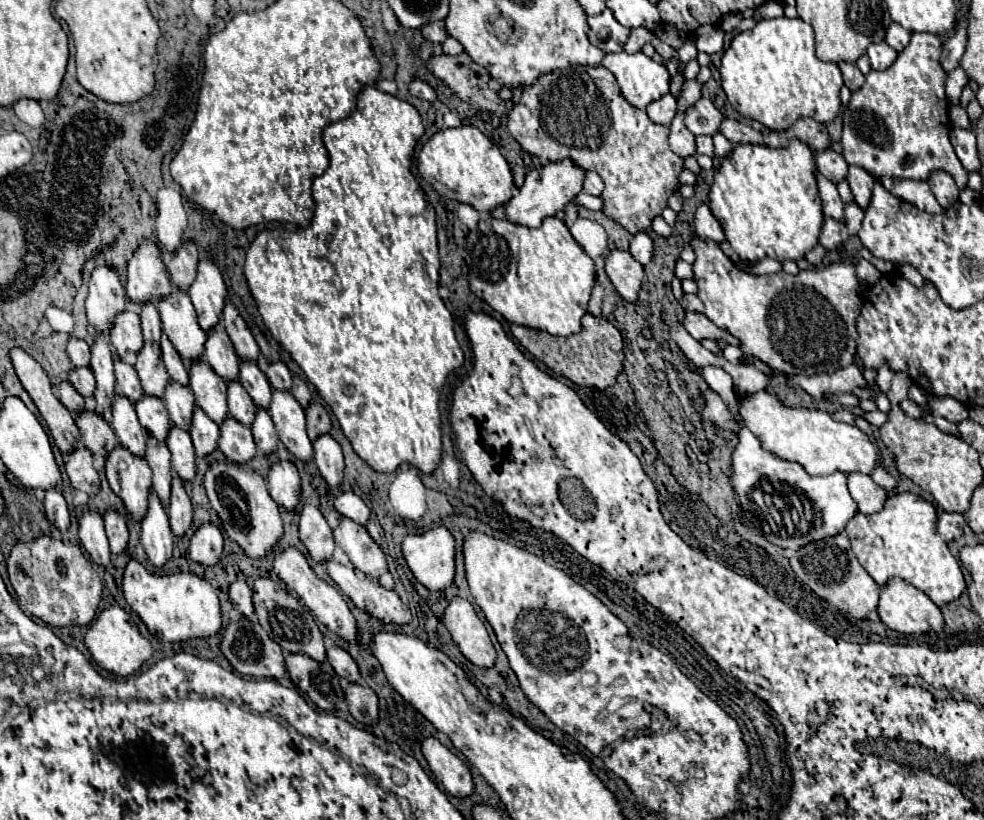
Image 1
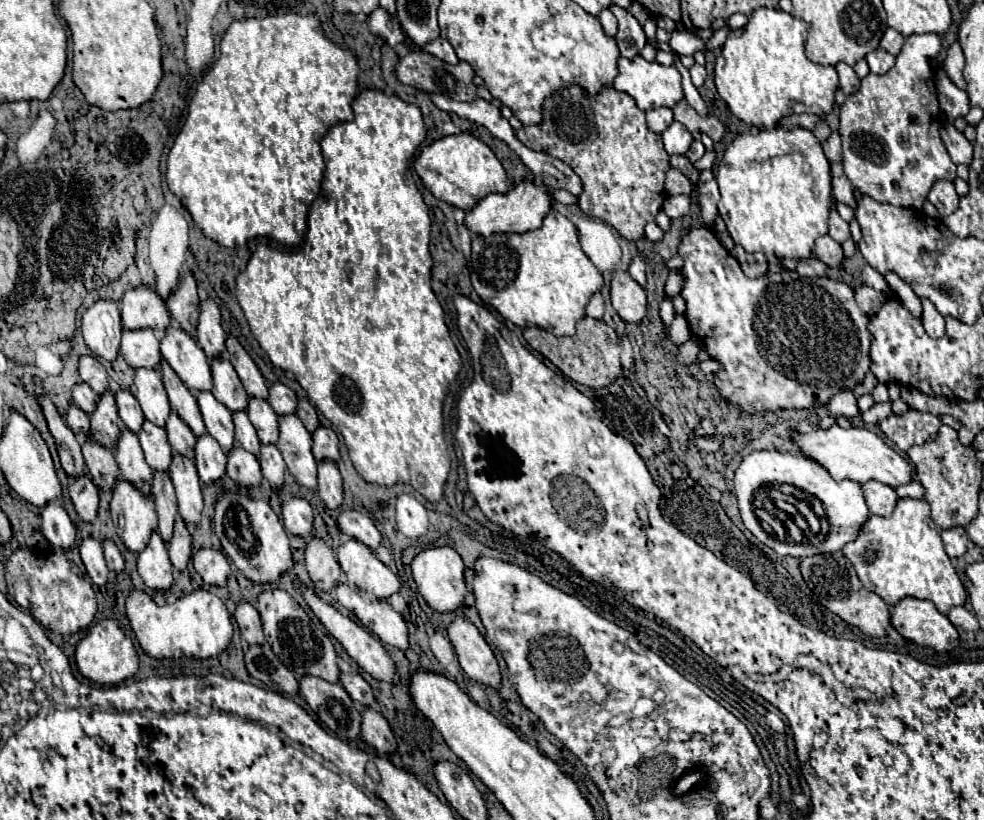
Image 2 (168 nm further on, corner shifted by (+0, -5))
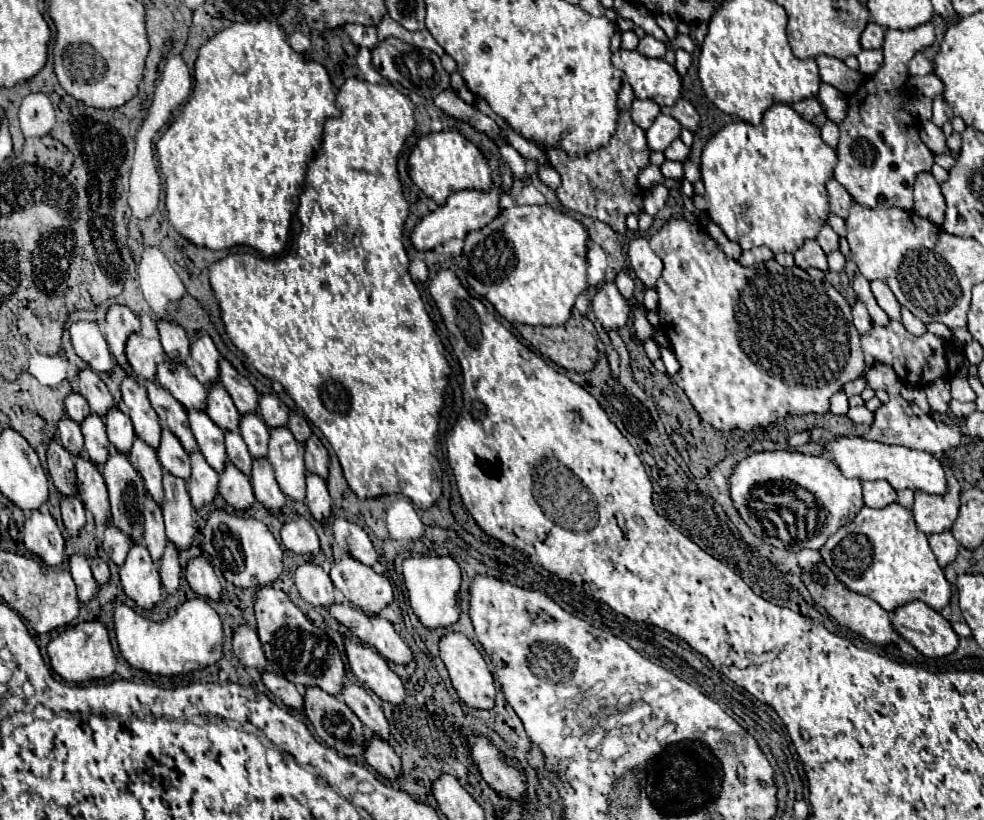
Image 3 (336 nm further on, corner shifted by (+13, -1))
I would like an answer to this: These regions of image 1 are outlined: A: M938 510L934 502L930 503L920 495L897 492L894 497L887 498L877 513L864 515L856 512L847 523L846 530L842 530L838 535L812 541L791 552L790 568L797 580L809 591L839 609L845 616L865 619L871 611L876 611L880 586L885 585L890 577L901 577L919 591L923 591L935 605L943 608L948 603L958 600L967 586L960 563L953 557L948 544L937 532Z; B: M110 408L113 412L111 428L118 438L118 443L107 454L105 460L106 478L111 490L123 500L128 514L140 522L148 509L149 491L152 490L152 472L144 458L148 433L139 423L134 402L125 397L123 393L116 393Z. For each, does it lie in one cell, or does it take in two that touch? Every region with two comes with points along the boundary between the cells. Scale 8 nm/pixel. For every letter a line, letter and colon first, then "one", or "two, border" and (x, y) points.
A: two, border (846, 530), (850, 547), (858, 562), (879, 586)
B: two, border (118, 442), (120, 441), (134, 454), (139, 454), (143, 457)

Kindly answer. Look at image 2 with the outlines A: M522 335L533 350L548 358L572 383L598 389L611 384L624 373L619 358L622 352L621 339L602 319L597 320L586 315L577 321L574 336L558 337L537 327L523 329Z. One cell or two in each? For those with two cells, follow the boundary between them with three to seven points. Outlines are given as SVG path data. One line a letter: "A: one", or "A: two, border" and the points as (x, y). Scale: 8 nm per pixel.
A: one

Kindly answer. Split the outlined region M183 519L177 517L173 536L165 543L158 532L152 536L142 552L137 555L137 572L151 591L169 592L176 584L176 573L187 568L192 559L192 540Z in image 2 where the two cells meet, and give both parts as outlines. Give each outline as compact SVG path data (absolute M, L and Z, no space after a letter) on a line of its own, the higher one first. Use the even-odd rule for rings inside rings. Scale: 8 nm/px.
M177 517L173 536L168 543L168 556L175 573L185 570L192 559L192 537L187 529L183 519Z
M156 531L152 532L147 547L137 555L137 572L151 591L169 592L173 590L171 584L176 584L176 573L168 556L168 543Z

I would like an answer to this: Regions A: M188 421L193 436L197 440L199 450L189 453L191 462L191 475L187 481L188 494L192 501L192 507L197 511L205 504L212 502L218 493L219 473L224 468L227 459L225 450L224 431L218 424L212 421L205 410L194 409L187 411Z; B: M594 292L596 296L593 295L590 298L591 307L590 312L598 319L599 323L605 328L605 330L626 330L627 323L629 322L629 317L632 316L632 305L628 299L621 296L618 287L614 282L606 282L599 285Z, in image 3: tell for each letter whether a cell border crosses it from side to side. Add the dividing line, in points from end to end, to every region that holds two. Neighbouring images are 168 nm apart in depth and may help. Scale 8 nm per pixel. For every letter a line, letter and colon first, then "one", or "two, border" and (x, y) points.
A: two, border (199, 449), (203, 458), (218, 473)
B: one

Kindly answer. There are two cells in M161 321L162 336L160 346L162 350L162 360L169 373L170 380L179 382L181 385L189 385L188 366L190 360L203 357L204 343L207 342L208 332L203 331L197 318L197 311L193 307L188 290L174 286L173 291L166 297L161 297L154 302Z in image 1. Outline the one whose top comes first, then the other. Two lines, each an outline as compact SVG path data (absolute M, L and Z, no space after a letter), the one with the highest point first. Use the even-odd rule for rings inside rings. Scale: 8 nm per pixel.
M174 286L169 295L154 305L161 317L162 332L167 334L184 364L188 367L190 360L203 357L208 332L199 324L188 290Z
M162 332L160 346L162 350L162 360L165 362L165 368L167 368L170 380L179 382L181 385L189 385L188 368L165 332Z

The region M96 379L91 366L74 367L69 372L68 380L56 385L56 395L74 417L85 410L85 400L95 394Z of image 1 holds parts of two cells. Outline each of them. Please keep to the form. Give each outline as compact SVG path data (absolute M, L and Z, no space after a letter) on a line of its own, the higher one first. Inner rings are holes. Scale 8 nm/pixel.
M91 366L74 367L69 372L68 381L76 387L76 391L80 392L84 399L94 396L96 379Z
M62 380L61 383L56 385L55 390L61 403L72 412L74 417L85 410L85 400L83 396L80 395L80 392L76 391L76 387L73 387L70 381Z

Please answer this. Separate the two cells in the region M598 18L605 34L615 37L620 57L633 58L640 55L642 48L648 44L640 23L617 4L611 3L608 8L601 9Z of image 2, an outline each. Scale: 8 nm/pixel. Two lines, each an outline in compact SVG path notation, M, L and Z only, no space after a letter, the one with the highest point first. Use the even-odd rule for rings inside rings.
M615 3L609 4L608 10L617 18L618 32L614 37L620 50L620 57L633 58L640 55L642 48L648 44L640 23L626 9Z
M608 8L601 9L598 14L599 21L601 21L601 26L605 34L614 37L618 32L617 18L615 18L613 12L608 10Z

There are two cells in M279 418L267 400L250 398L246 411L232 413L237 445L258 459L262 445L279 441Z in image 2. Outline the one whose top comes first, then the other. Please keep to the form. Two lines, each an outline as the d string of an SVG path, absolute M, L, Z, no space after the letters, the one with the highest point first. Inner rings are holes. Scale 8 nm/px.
M250 398L246 409L251 424L257 431L261 445L274 444L279 441L279 418L267 400Z
M246 411L232 413L232 419L237 445L241 446L246 452L253 454L253 456L258 459L262 445L259 441L259 437L257 437L257 431L253 424L251 424Z

